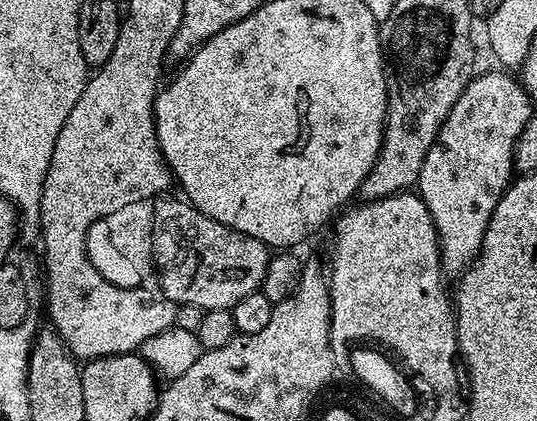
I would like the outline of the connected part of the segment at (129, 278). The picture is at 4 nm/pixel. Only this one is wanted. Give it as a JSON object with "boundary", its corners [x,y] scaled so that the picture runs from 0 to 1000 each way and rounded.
{"boundary":[[[270,470],[231,485],[216,504],[175,530],[160,556],[160,606],[168,625],[194,653],[203,670],[244,684],[300,686],[300,641],[291,627],[292,584],[289,563],[285,473]]]}

